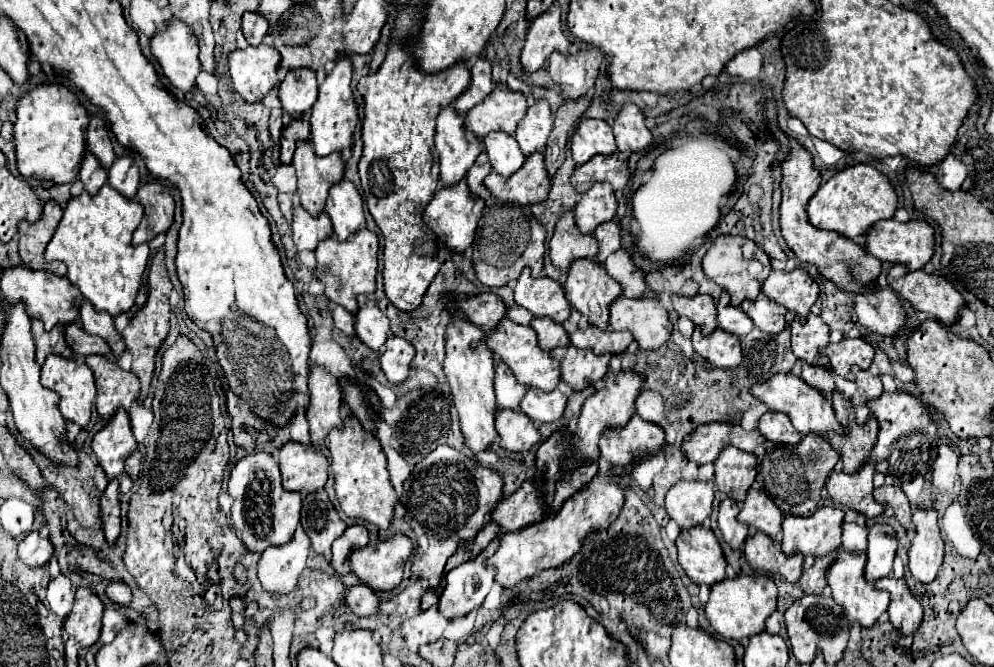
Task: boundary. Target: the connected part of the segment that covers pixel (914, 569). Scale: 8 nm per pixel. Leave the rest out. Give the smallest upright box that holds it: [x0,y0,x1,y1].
[908,508,944,584]

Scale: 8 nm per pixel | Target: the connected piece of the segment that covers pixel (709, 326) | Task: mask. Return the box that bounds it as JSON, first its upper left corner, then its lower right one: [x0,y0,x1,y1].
[672,294,718,334]

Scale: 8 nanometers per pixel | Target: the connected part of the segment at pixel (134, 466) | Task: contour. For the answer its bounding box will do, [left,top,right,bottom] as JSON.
[124,450,142,480]

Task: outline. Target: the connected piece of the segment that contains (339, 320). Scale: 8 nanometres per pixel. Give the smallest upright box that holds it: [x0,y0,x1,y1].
[332,306,354,336]

